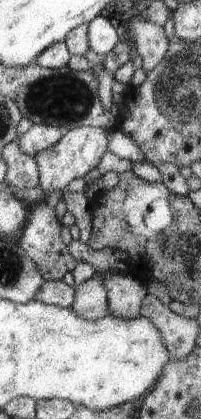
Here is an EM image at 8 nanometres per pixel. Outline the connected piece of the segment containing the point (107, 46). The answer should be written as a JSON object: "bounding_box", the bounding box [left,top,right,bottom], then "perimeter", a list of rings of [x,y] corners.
{"bounding_box":[88,16,124,56],"perimeter":[[[98,16],[88,26],[90,47],[99,55],[107,56],[114,51],[124,36],[122,26],[111,23],[110,18],[103,16]]]}

